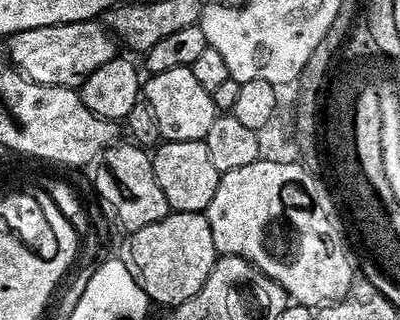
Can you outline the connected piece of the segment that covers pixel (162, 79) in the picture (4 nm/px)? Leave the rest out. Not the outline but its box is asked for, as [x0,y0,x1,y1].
[141,66,217,142]

